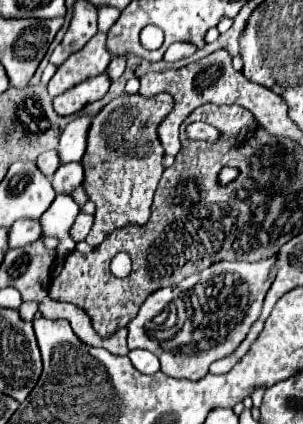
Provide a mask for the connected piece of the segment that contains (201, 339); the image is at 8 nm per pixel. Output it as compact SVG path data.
M277 255L257 263L217 263L201 273L183 279L181 285L171 285L159 289L157 293L151 293L151 297L141 305L139 315L127 325L129 349L147 349L155 353L161 361L161 371L171 377L199 381L207 375L209 365L215 359L229 355L241 343L241 339L245 339L249 327L257 321L263 307L263 297L277 275L275 265Z

